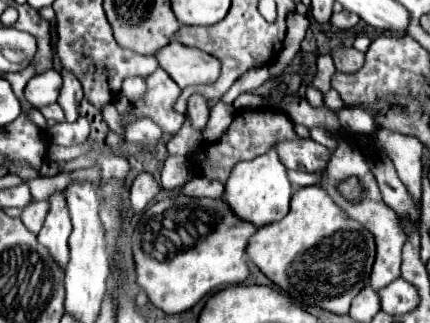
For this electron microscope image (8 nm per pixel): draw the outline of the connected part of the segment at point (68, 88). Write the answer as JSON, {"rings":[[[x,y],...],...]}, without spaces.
{"rings":[[[66,68],[60,74],[64,78],[64,84],[62,84],[62,90],[60,90],[60,96],[58,96],[58,104],[62,106],[62,110],[66,114],[66,120],[74,122],[74,120],[78,120],[76,104],[82,98],[82,86],[80,86],[80,80],[74,78]]]}

